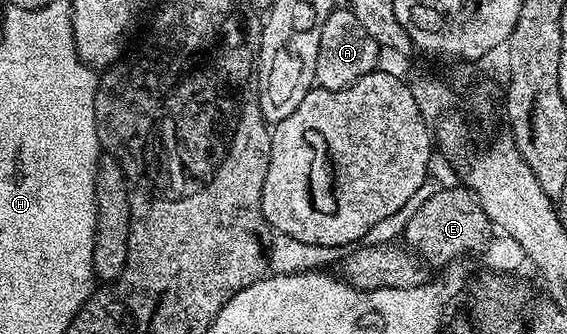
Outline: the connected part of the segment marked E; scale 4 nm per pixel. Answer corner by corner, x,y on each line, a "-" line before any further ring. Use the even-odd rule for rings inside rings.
444,187
436,191
412,216
404,227
403,242
419,258
428,264
429,268
444,269
449,264
457,262
462,255
471,251
483,252
490,242
488,230
493,230
493,223
482,209
478,197
468,187

